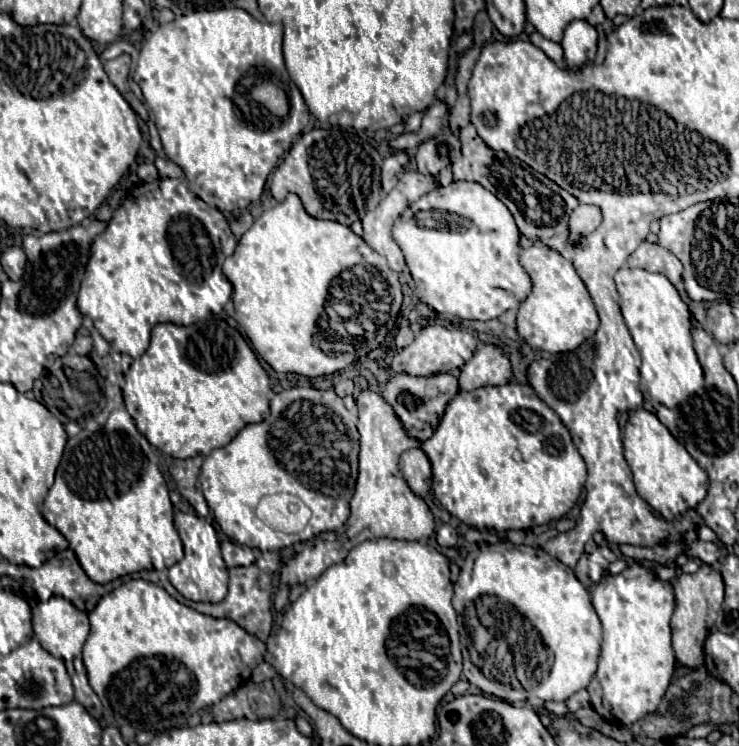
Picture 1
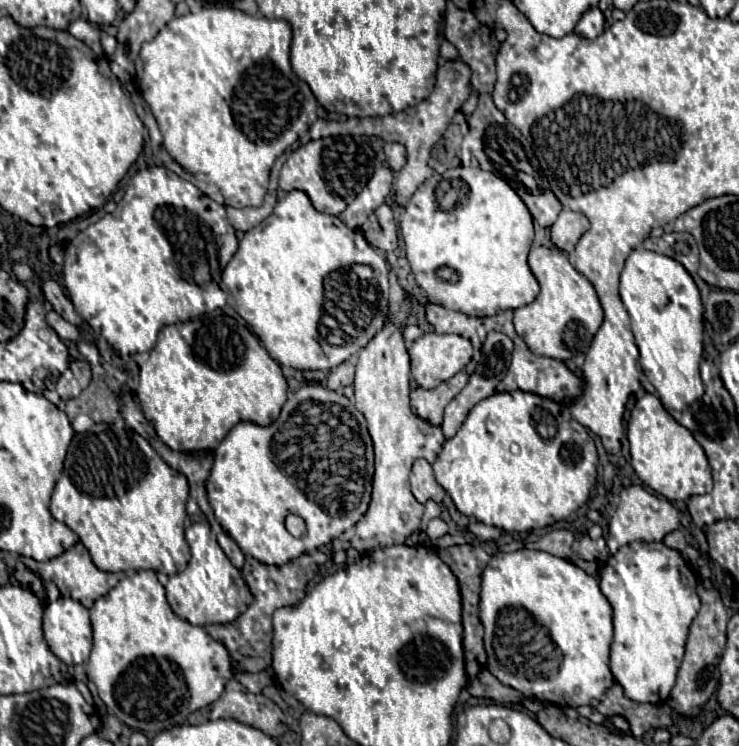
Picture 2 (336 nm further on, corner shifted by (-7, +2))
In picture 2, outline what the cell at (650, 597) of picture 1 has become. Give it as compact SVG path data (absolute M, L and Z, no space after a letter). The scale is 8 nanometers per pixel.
M632 542L610 556L600 572L600 590L614 610L614 642L610 649L610 670L614 682L624 688L628 700L646 704L664 704L676 682L676 672L684 656L688 628L700 609L696 594L699 578L688 568L680 552L664 546L662 542Z

